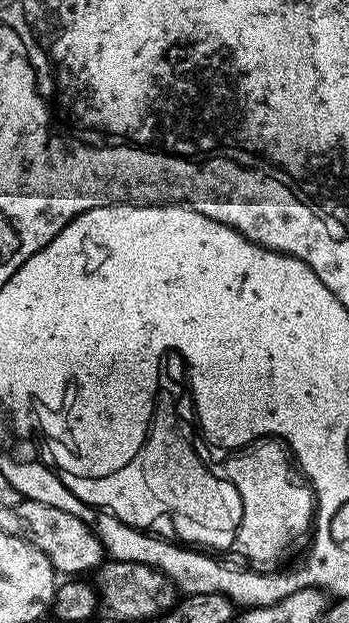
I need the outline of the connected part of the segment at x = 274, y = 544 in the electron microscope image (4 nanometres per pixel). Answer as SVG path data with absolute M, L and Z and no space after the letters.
M256 438L251 445L231 454L234 455L223 464L222 470L242 505L242 519L236 522L236 547L250 561L247 563L255 567L277 567L277 562L311 533L316 517L314 487L300 473L280 438Z

